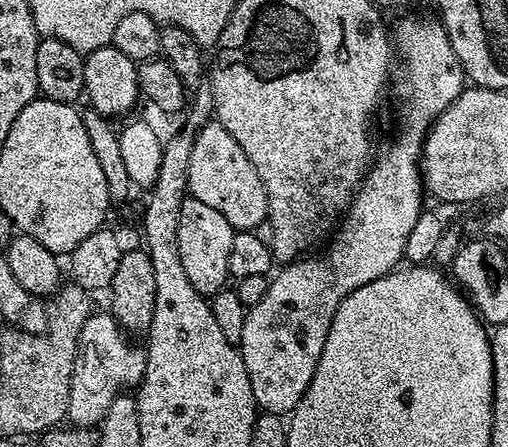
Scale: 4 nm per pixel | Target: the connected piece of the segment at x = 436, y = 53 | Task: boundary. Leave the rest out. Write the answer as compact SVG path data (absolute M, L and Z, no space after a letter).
M407 16L404 20L397 21L395 28L393 24L393 48L398 59L399 56L403 59L403 69L400 70L399 77L397 72L393 80L395 100L399 103L399 133L392 138L380 156L378 153L372 159L371 167L367 169L359 191L351 199L350 208L334 229L335 241L324 250L323 257L320 260L300 258L282 265L278 269L279 273L276 271L270 277L265 298L261 298L257 306L249 309L245 318L245 330L237 347L243 354L245 370L249 370L253 398L263 412L272 412L275 416L294 412L309 382L313 382L313 374L317 370L321 350L325 350L329 326L333 322L333 314L337 314L337 306L341 306L343 299L353 294L353 290L400 267L404 259L405 242L413 231L413 225L417 223L420 212L424 211L425 189L421 175L423 141L436 118L463 93L465 77L457 54L453 54L453 46L449 42L447 31L443 29L438 19Z

